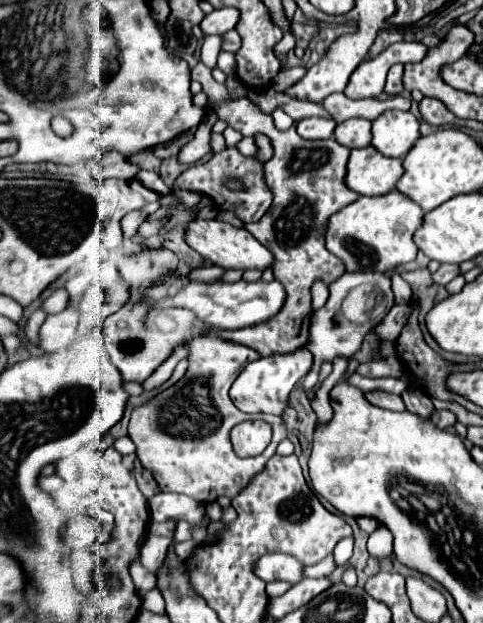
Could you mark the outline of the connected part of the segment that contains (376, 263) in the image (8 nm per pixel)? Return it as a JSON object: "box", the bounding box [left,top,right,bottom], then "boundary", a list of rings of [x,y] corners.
{"box":[325,189,425,271],"boundary":[[[397,189],[381,197],[359,197],[331,217],[325,237],[327,249],[345,263],[347,271],[393,271],[415,259],[413,235],[423,225],[423,217],[425,211]]]}

